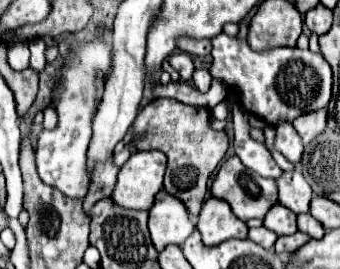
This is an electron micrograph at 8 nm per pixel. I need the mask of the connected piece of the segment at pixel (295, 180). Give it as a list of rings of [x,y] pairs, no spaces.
[[[284,171],[276,183],[280,189],[280,205],[288,207],[294,213],[308,213],[312,189],[300,171]]]

